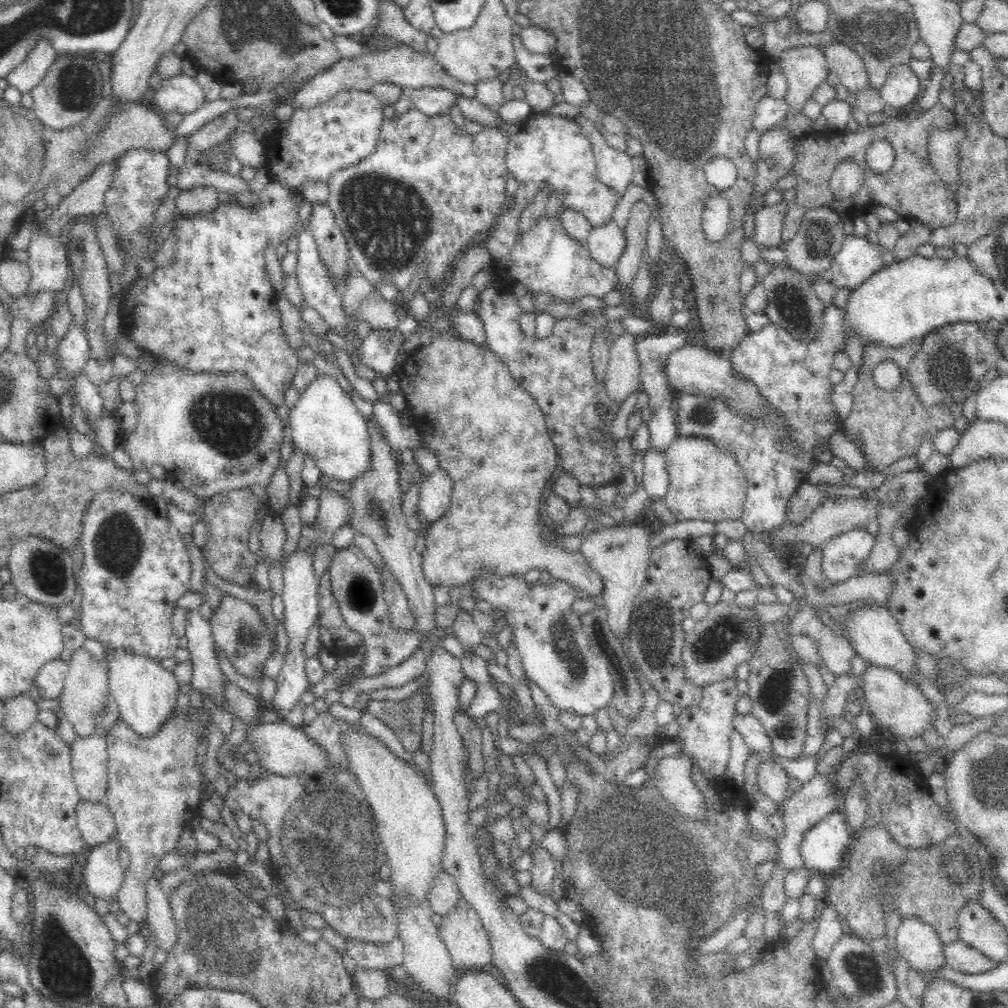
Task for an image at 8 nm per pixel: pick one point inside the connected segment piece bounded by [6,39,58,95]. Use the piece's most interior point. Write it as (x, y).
(33, 68)

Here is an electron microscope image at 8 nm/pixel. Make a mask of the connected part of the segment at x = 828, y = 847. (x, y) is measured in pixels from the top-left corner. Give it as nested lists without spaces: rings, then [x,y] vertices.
[[[842,811],[830,813],[804,834],[800,845],[803,864],[820,872],[839,873],[850,842],[845,815]]]

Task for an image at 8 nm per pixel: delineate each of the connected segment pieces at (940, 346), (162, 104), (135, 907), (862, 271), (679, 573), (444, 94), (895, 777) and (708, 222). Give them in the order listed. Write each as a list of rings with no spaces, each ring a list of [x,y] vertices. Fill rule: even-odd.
[[[959,322],[934,328],[922,338],[921,350],[910,362],[906,373],[912,383],[916,396],[924,408],[954,403],[964,403],[966,399],[978,392],[978,382],[986,373],[997,366],[1002,357],[997,347],[984,333],[984,327],[978,323]]]
[[[180,72],[170,78],[162,78],[158,88],[153,88],[152,104],[162,112],[190,114],[206,101],[204,92],[195,77]]]
[[[191,706],[186,708],[185,711],[180,712],[177,712],[175,709],[173,714],[162,724],[161,728],[158,728],[158,731],[153,736],[146,737],[138,735],[136,732],[132,731],[120,718],[107,731],[107,733],[104,734],[104,738],[107,740],[107,788],[103,802],[108,807],[110,814],[112,814],[116,826],[117,838],[121,844],[121,848],[124,848],[129,852],[129,864],[124,871],[122,884],[120,884],[120,888],[118,888],[118,892],[116,892],[116,899],[119,903],[119,910],[122,911],[126,917],[128,917],[130,923],[137,922],[137,924],[140,926],[145,924],[147,920],[146,889],[149,880],[152,877],[158,877],[158,866],[160,866],[160,860],[162,860],[166,854],[170,854],[171,852],[175,852],[177,850],[176,847],[180,841],[181,835],[184,832],[184,828],[189,826],[196,816],[200,815],[200,806],[204,800],[204,794],[206,794],[206,790],[214,790],[215,788],[214,783],[208,781],[208,778],[205,774],[201,775],[199,763],[197,762],[197,751],[199,749],[199,744],[201,744],[201,741],[203,740],[203,737],[207,739],[207,742],[209,741],[209,739],[206,737],[209,732],[209,723],[214,725],[209,711],[205,710],[204,708],[196,709]]]
[[[850,235],[844,238],[841,250],[831,262],[831,266],[820,276],[830,282],[837,290],[858,288],[879,272],[890,261],[889,253],[880,244],[871,244],[865,238]]]
[[[670,539],[652,549],[644,582],[630,612],[627,654],[639,676],[649,682],[660,701],[687,708],[699,702],[702,687],[685,675],[681,654],[686,632],[682,622],[691,616],[694,606],[704,602],[706,589],[713,581],[712,573],[706,558],[698,557],[688,540]]]
[[[441,88],[405,89],[404,93],[409,96],[413,108],[427,117],[448,115],[459,99],[456,93]]]
[[[870,747],[865,749],[864,751],[857,751],[853,752],[852,754],[849,754],[846,756],[846,759],[843,761],[845,763],[842,764],[841,767],[835,767],[834,770],[836,771],[833,775],[833,783],[836,788],[838,788],[838,797],[841,800],[844,799],[845,796],[845,790],[847,789],[847,786],[849,785],[850,778],[852,774],[861,774],[863,780],[863,783],[865,784],[865,791],[867,792],[867,801],[868,808],[866,811],[866,822],[864,822],[865,827],[870,827],[872,825],[876,825],[879,823],[882,823],[888,827],[888,831],[890,831],[890,835],[892,836],[892,839],[898,843],[898,845],[901,845],[904,848],[910,848],[911,850],[924,850],[928,847],[933,847],[934,845],[941,845],[944,843],[948,838],[957,836],[958,832],[956,829],[955,824],[952,824],[952,822],[948,822],[948,820],[942,815],[942,812],[940,811],[940,807],[938,807],[937,802],[932,798],[930,787],[927,785],[927,781],[922,778],[922,774],[920,773],[920,770],[917,766],[914,766],[911,760],[909,760],[908,757],[903,756],[897,756],[896,754],[893,755],[881,755],[878,754],[878,752],[872,751]]]
[[[724,195],[710,197],[704,216],[702,216],[702,225],[706,239],[712,243],[718,243],[725,238],[727,225],[729,222],[729,203]]]

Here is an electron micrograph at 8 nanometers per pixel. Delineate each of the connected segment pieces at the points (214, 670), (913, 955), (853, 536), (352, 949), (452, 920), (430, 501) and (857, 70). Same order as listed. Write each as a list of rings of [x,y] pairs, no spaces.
[[[188,610],[185,636],[188,639],[187,650],[192,660],[192,682],[200,694],[208,694],[225,705],[225,676],[216,661],[215,642],[209,622],[200,617],[199,610]]]
[[[916,917],[900,923],[896,930],[896,950],[909,969],[916,972],[932,974],[944,966],[943,944],[937,932]]]
[[[861,528],[852,529],[832,537],[821,546],[821,570],[824,576],[834,585],[848,580],[851,576],[856,575],[856,568],[864,564],[874,545],[875,538],[866,529]]]
[[[398,937],[390,940],[386,944],[376,944],[374,942],[358,942],[344,938],[345,950],[354,960],[354,966],[359,966],[365,970],[388,970],[403,964],[402,941]]]
[[[458,896],[452,910],[441,918],[439,933],[456,970],[483,970],[491,967],[489,934],[478,912],[474,910],[474,907],[467,900],[463,899],[463,896]]]
[[[441,466],[428,475],[421,485],[417,508],[428,523],[442,518],[450,506],[454,482]]]
[[[832,42],[816,47],[820,47],[824,53],[828,72],[834,74],[839,84],[844,85],[850,92],[856,93],[869,85],[868,75],[860,55],[848,45]]]

